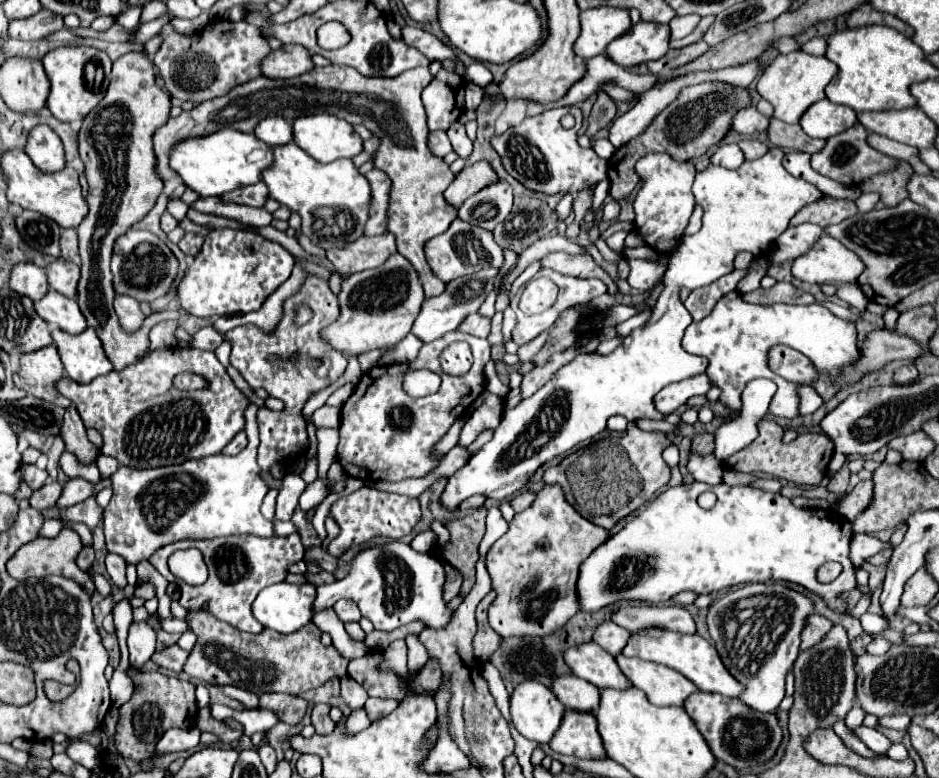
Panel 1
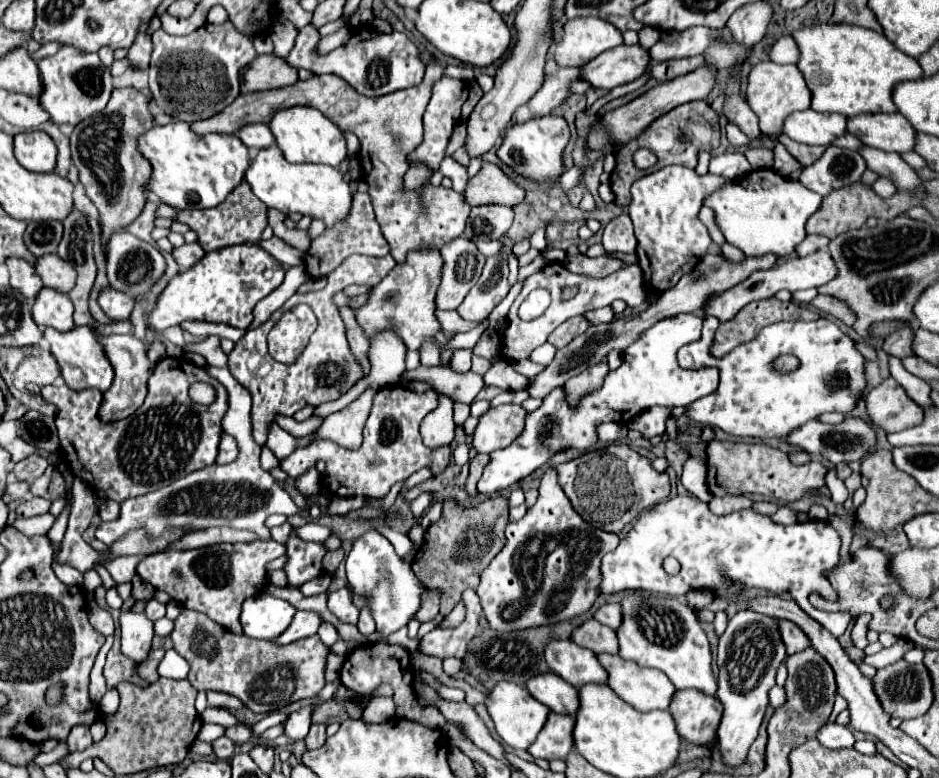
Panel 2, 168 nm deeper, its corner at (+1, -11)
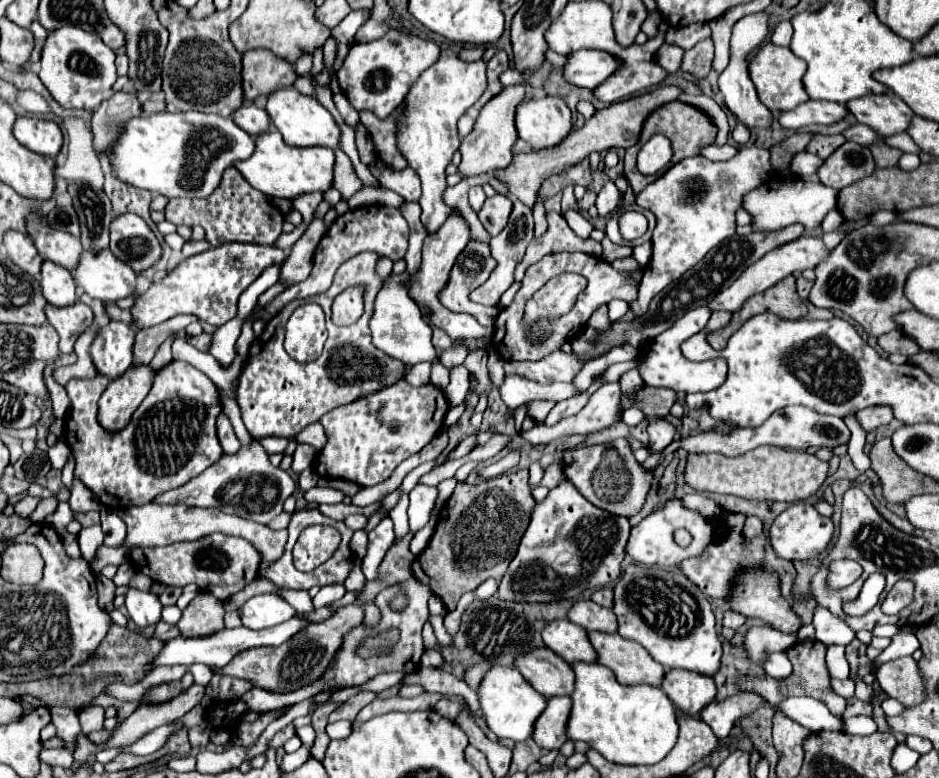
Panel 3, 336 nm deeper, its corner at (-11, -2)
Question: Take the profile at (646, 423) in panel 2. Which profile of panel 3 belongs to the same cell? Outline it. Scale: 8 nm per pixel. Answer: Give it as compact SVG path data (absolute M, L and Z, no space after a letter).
M650 420L648 426L648 434L650 434L650 442L648 442L648 452L660 452L664 450L668 444L672 444L674 440L674 426L666 420Z

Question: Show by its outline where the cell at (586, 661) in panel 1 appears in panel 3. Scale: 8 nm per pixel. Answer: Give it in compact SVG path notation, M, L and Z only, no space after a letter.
M568 618L552 620L542 630L544 644L560 654L566 662L592 662L596 660L596 652L588 642L588 634L582 626L572 624Z

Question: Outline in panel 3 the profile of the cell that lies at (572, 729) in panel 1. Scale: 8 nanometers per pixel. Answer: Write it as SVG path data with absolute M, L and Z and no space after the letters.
M552 696L552 698L548 698L546 708L538 716L538 720L534 724L534 732L532 732L534 742L542 750L560 748L566 742L564 730L566 730L570 708L572 708L572 702L570 702L568 696Z

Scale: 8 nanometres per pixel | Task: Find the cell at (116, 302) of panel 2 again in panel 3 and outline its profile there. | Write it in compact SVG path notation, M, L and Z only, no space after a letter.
M108 248L82 250L76 270L72 272L80 292L102 302L116 302L126 298L136 288L136 274L120 262Z

